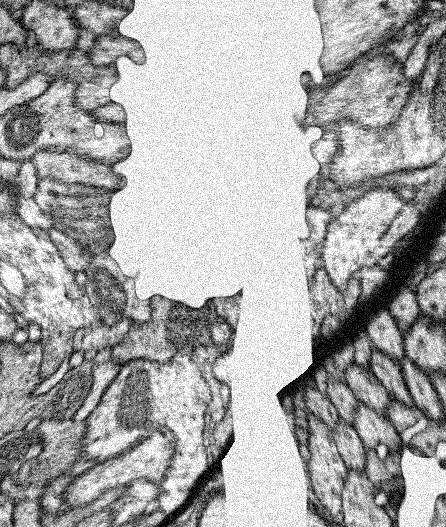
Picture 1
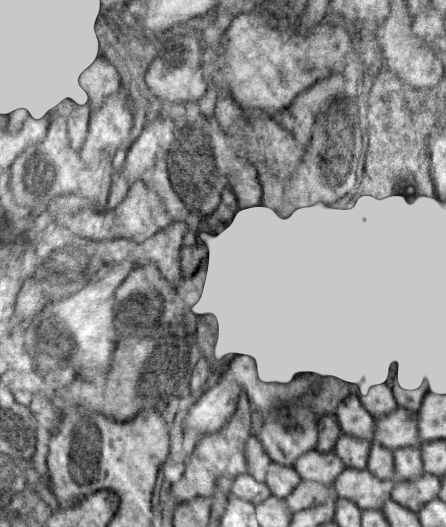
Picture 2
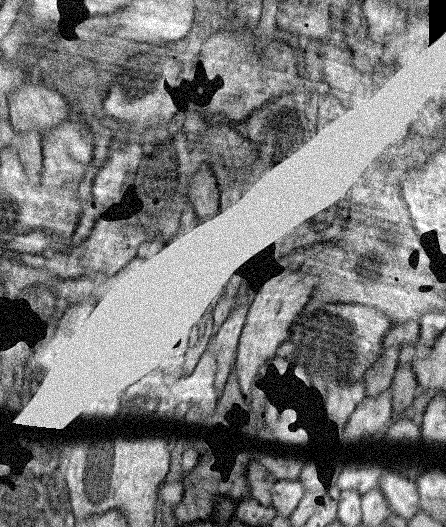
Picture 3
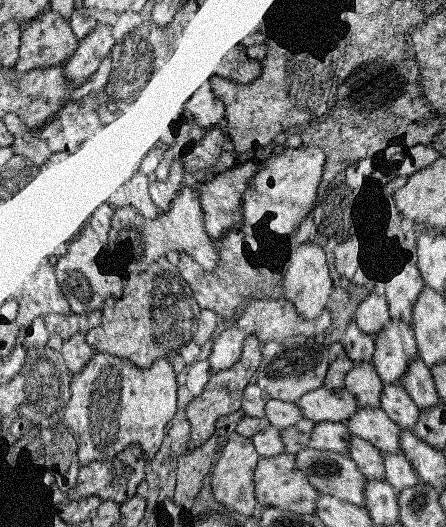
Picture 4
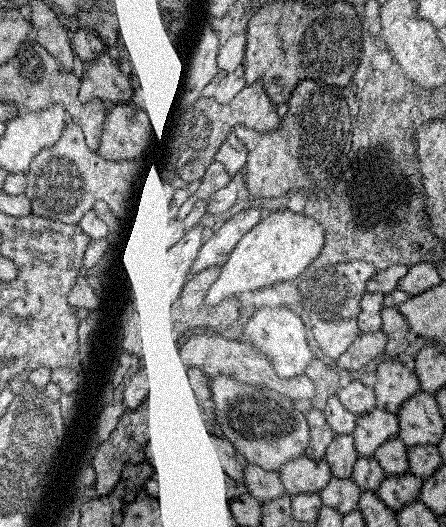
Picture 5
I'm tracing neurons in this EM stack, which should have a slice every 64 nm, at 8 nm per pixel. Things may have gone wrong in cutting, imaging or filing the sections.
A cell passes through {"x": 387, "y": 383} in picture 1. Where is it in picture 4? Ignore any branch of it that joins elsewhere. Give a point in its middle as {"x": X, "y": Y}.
{"x": 363, "y": 381}

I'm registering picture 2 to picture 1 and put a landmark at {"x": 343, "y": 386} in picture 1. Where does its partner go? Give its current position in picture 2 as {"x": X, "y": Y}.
{"x": 289, "y": 470}

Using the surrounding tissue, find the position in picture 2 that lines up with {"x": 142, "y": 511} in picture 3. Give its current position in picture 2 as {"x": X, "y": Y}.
{"x": 138, "y": 490}

